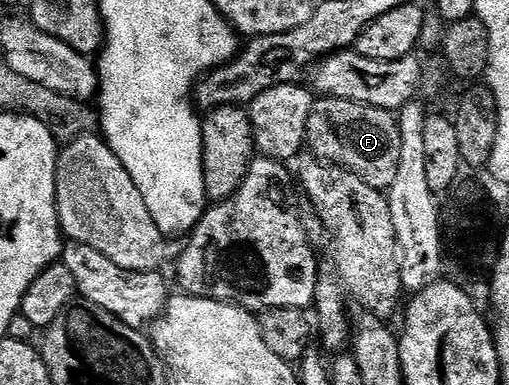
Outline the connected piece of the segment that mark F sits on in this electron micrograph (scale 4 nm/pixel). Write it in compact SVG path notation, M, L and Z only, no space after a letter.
M320 97L309 116L306 141L314 157L344 166L362 182L378 190L390 190L397 177L397 164L401 160L401 132L399 119L392 111L344 98Z

